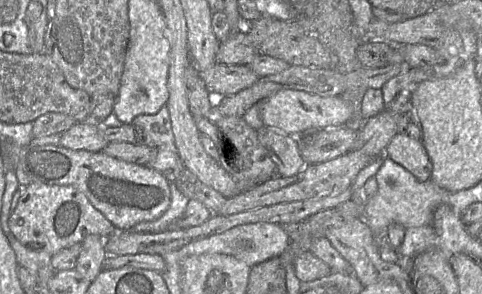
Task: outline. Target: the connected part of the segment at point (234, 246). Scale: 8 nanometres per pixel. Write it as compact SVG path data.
M258 222L233 227L221 234L193 240L178 250L178 255L189 257L202 254L227 254L245 262L249 267L281 255L289 244L289 236L278 223Z

